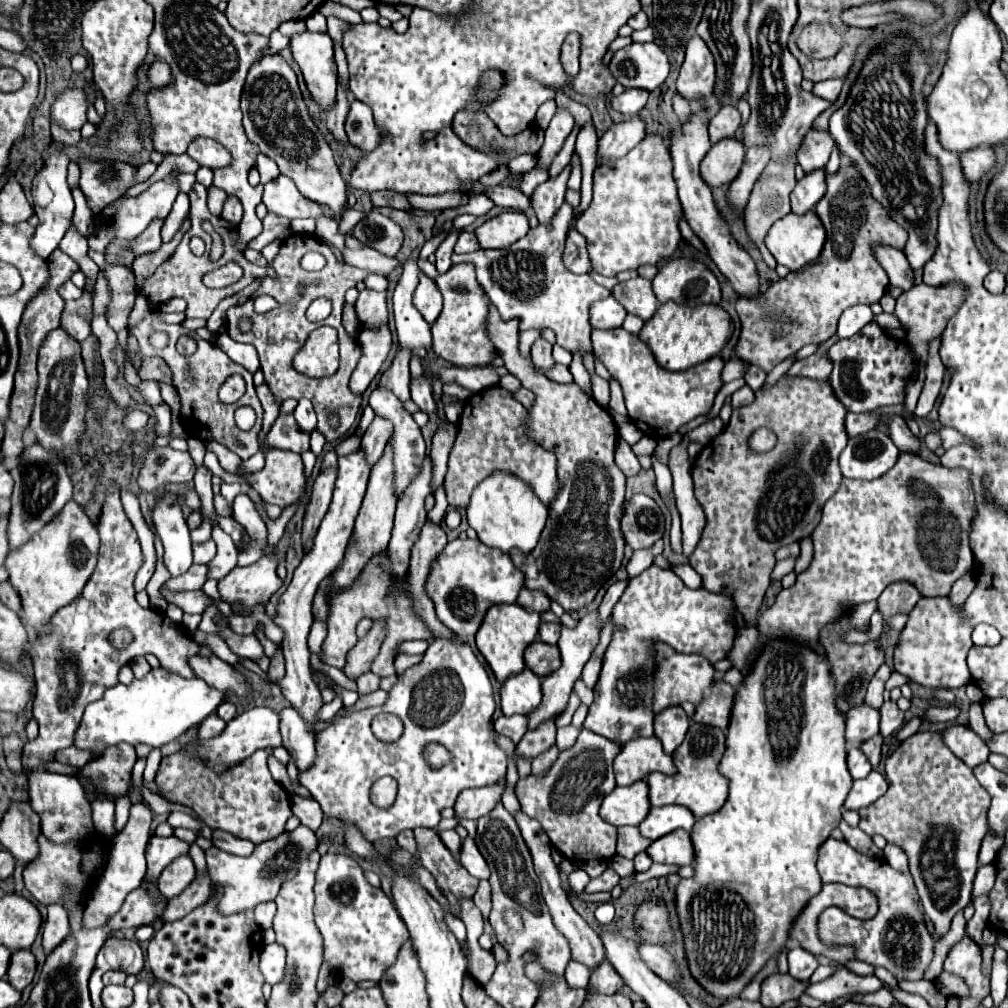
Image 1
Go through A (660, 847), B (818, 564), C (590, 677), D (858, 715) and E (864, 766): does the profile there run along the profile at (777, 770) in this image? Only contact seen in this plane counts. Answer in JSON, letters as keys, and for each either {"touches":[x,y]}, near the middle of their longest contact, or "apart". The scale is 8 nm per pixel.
{"A":{"touches":[693,847]},"B":{"touches":[789,635]},"C":"apart","D":{"touches":[844,729]},"E":{"touches":[846,762]}}

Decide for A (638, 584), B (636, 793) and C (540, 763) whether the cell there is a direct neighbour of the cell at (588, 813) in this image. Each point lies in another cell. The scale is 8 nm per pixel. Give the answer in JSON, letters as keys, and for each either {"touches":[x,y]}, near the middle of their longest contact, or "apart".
{"A":{"touches":[601,735]},"B":{"touches":[600,807]},"C":{"touches":[548,769]}}

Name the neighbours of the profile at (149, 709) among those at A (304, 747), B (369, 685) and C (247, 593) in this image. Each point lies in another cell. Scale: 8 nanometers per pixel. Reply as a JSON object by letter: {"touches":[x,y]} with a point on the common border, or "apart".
{"A":"apart","B":"apart","C":"apart"}

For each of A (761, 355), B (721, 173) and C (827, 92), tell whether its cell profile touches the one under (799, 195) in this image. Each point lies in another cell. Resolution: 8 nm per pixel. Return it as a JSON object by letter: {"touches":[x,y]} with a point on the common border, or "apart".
{"A":{"touches":[823,194]},"B":"apart","C":"apart"}

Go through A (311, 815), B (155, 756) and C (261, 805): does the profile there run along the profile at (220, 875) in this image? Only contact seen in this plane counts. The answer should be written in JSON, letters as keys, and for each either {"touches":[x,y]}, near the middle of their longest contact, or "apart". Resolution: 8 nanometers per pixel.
{"A":{"touches":[308,827]},"B":"apart","C":{"touches":[271,838]}}

